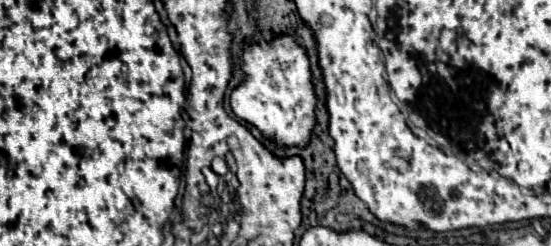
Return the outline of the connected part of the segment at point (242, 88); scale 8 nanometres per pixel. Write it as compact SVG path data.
M277 37L267 49L245 47L243 51L245 81L231 93L231 109L239 119L259 127L267 137L273 137L277 145L309 143L315 125L315 93L311 83L309 59L305 49L293 37Z

